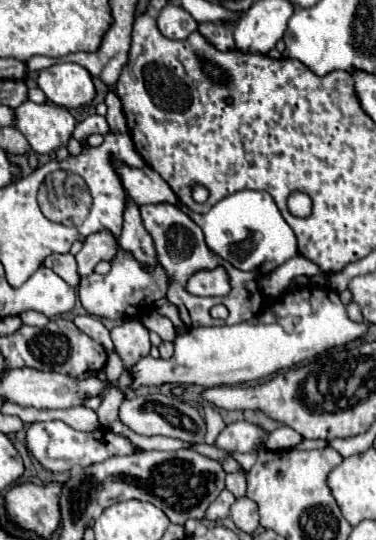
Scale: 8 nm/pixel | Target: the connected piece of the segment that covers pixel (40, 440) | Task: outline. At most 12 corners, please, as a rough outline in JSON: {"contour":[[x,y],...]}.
{"contour":[[29,424],[25,440],[55,474],[139,450],[109,428]]}

